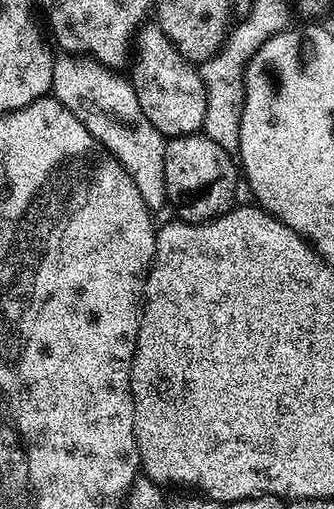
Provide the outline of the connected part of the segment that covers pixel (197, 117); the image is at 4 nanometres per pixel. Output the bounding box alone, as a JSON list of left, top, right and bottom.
[130,23,208,138]

